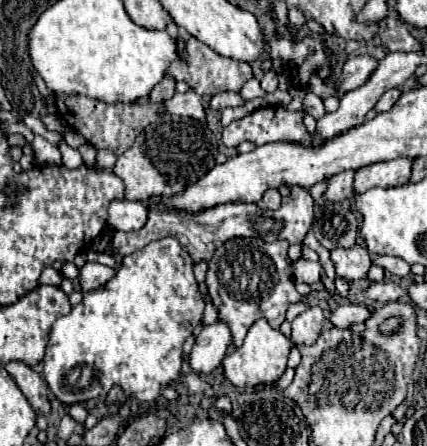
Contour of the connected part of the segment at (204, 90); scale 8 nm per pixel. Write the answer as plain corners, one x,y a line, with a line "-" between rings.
195,37
185,39
183,49
185,49
187,57
177,57
175,63
171,63
171,67
167,67
165,77
173,77
175,81
185,81
197,95
211,97
211,95
221,93
221,91
237,91
239,93
243,83
253,77
253,71
251,71
249,63
221,57
213,49
209,49
205,43
197,41

